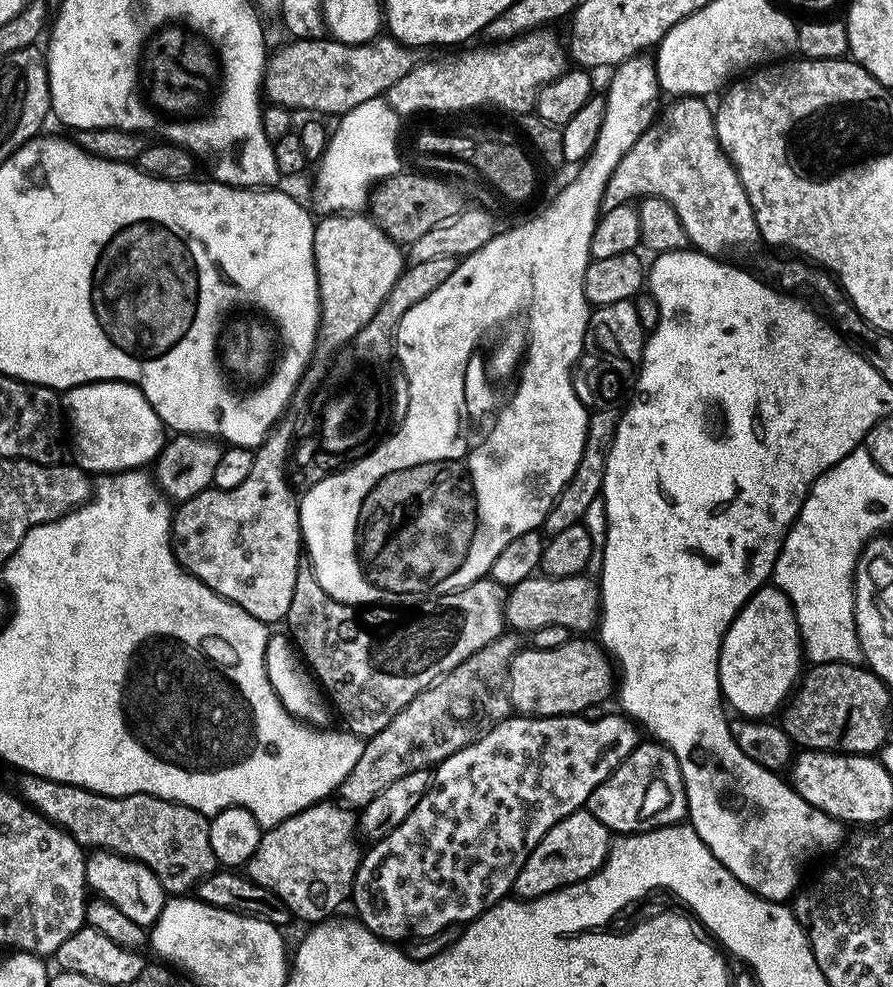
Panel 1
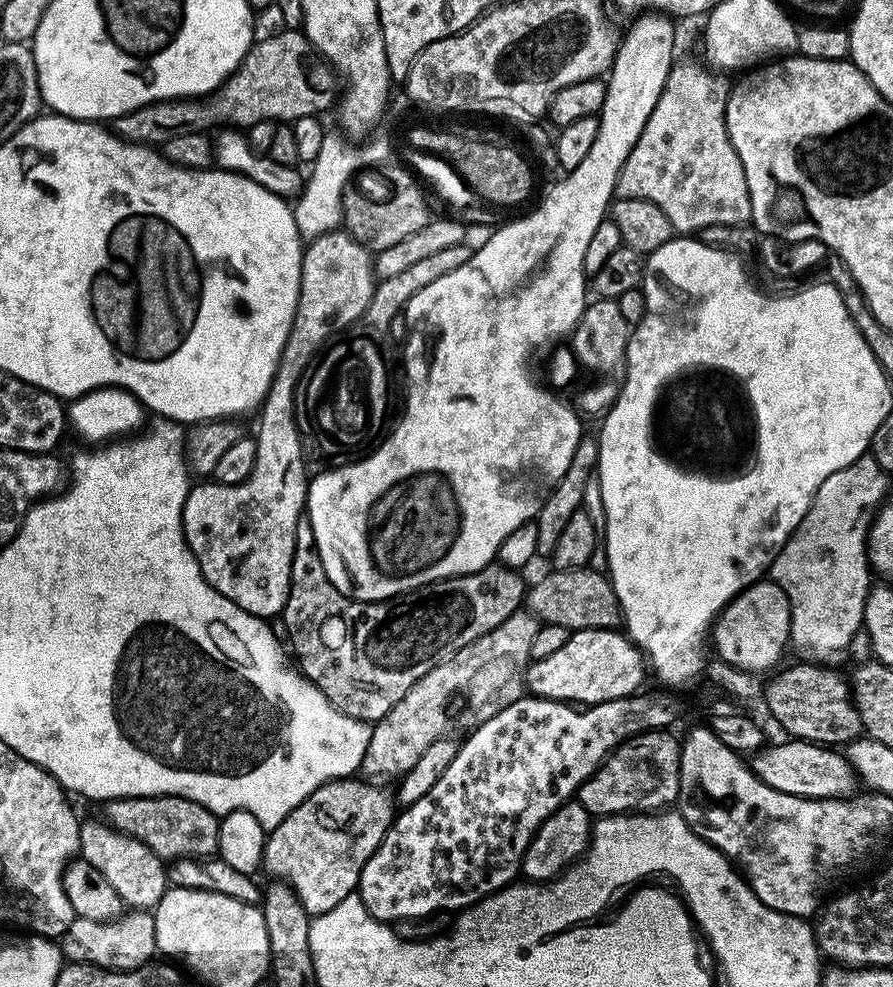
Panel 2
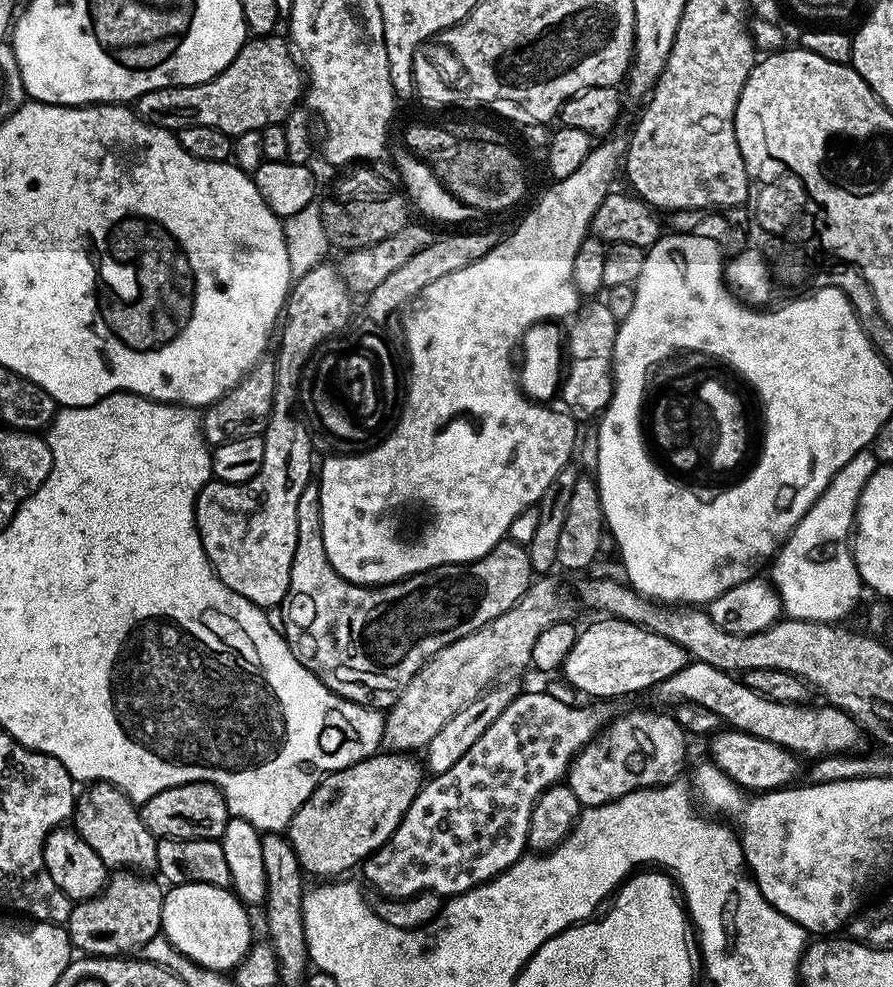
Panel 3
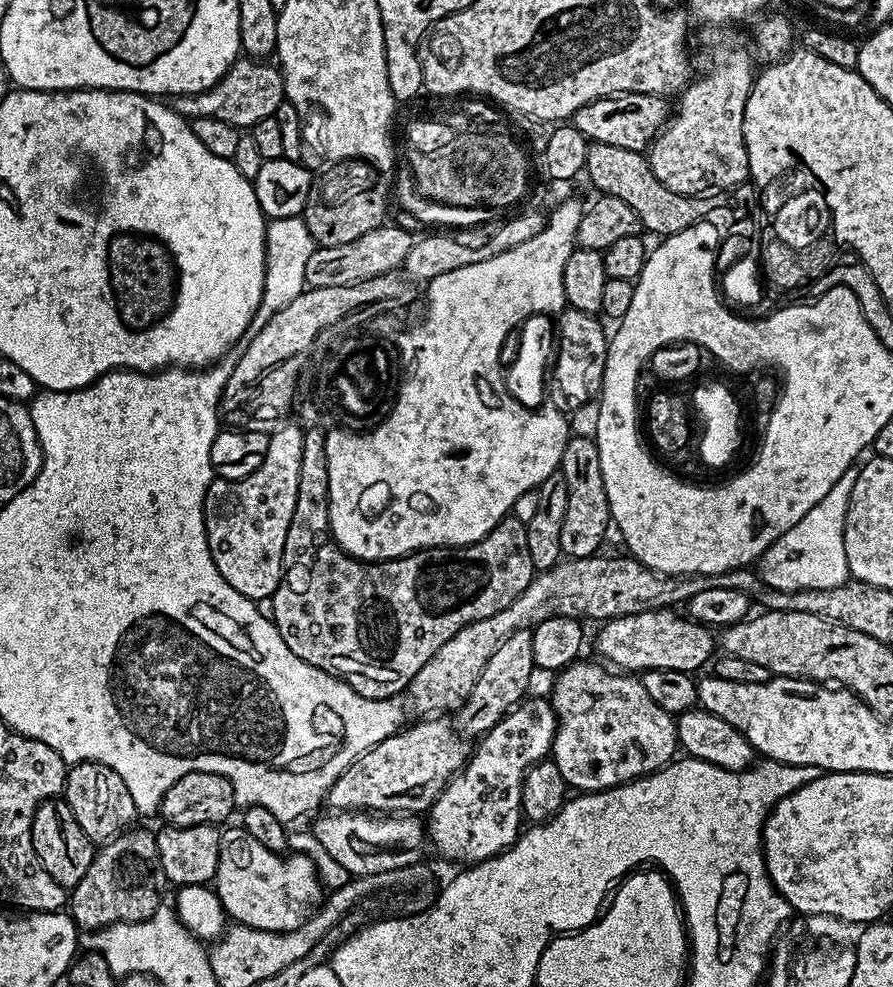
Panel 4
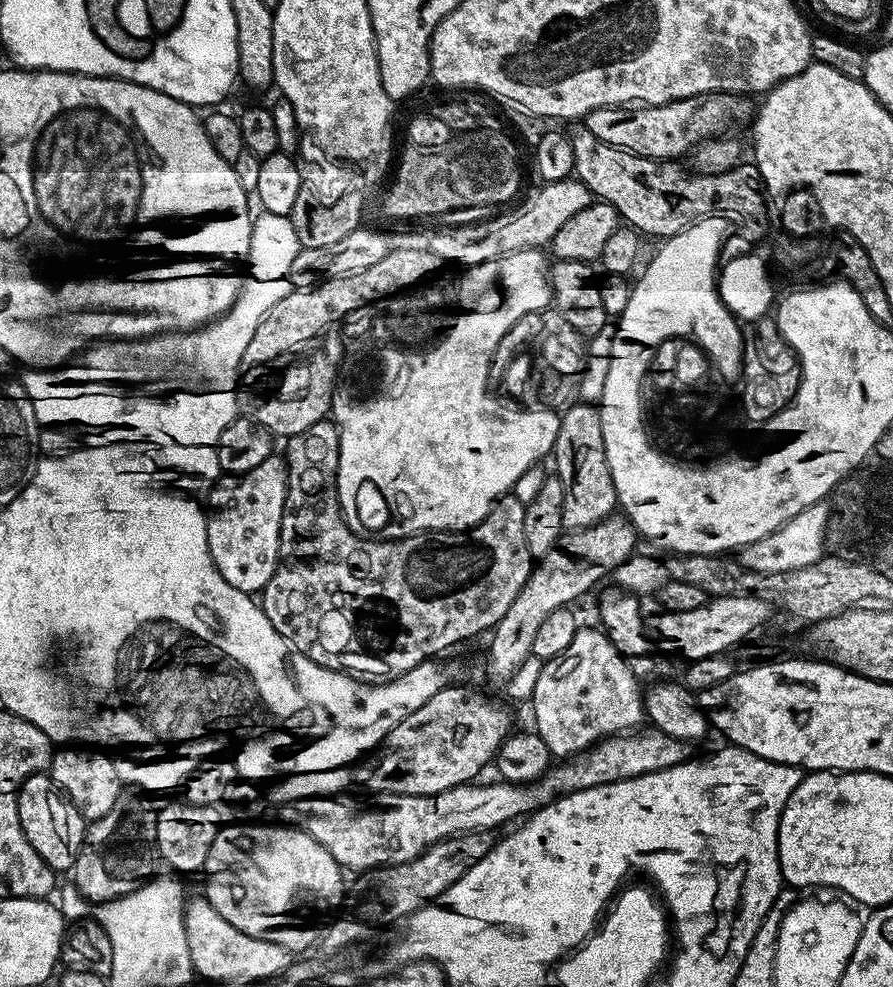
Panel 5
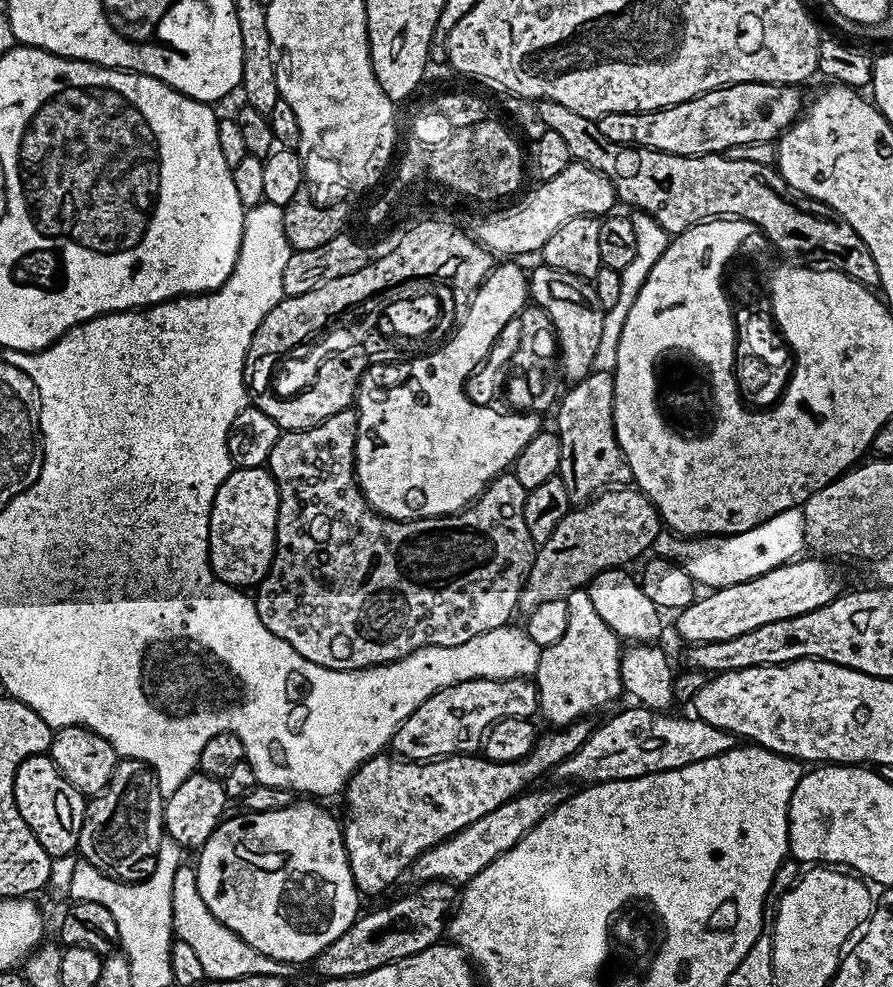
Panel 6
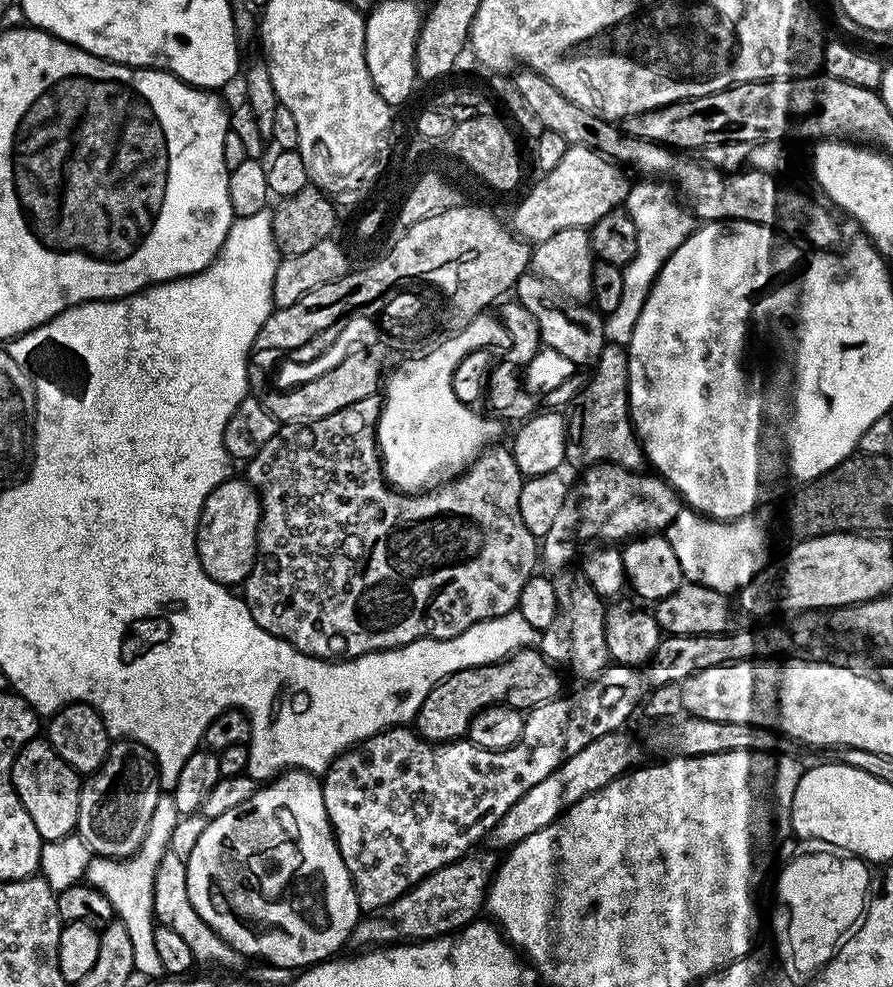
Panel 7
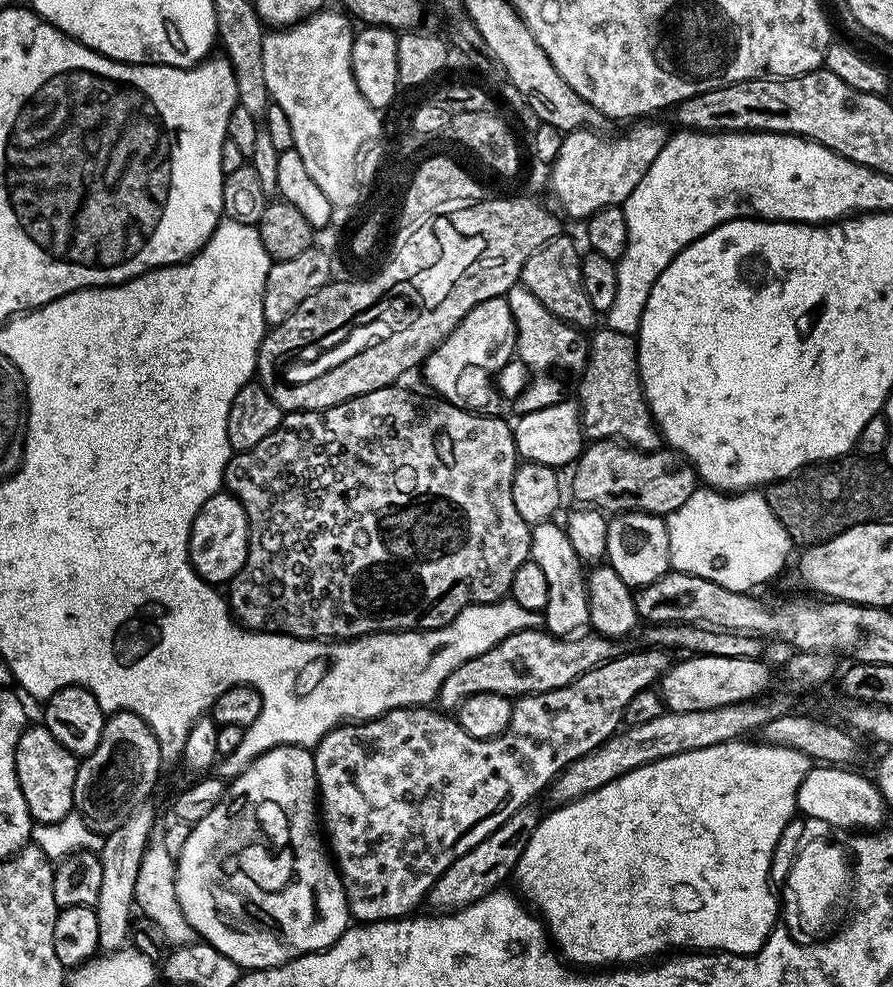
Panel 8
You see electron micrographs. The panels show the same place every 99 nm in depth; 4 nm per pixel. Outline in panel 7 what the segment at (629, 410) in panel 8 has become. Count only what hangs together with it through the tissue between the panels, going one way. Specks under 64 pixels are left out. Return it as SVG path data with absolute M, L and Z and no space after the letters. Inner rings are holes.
M605 343L602 354L591 365L592 377L581 387L566 412L568 441L566 460L576 470L593 468L596 464L620 464L640 470L645 467L644 449L632 428L628 413L628 354L619 344Z

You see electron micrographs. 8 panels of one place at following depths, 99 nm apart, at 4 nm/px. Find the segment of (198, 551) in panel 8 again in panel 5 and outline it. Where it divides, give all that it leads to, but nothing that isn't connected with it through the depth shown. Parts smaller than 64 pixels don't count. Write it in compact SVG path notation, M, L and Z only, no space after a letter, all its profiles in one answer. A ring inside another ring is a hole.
M280 454L266 458L266 462L254 466L254 470L249 472L221 475L212 491L208 493L206 497L208 517L206 538L210 546L210 558L218 574L222 574L222 578L226 578L230 586L249 594L260 594L270 582L276 569L276 563L280 560L280 527L287 493L288 465L285 457Z

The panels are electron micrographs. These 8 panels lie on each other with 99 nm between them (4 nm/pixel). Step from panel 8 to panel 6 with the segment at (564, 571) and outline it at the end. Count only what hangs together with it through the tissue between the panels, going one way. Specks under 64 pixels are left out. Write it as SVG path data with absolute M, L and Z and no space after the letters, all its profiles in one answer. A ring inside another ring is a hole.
M586 590L571 592L566 597L570 619L566 625L566 631L558 642L540 649L538 666L534 673L536 689L540 695L539 711L544 712L544 716L549 720L549 725L563 726L572 724L575 720L582 720L591 717L591 712L596 712L599 708L604 708L607 704L615 702L622 696L624 682L620 677L620 657L622 655L622 640L617 634L602 620L594 604L590 600L590 594Z

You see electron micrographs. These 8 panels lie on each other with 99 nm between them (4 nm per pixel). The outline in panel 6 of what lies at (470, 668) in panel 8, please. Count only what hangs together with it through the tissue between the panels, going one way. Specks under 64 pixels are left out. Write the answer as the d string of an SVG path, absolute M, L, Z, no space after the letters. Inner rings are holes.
M515 676L509 680L474 678L438 690L410 718L400 723L390 748L405 760L439 760L442 756L472 754L483 745L484 735L502 718L532 718L540 707L535 679Z

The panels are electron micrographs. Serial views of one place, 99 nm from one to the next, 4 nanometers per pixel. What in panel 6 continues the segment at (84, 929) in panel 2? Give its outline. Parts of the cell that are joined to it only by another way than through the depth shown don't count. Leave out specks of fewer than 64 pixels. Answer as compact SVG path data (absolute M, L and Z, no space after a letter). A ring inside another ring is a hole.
M127 758L121 759L116 765L114 774L110 778L108 785L103 788L97 796L91 797L87 801L84 810L84 821L82 822L82 830L80 831L80 847L78 849L79 855L83 859L91 862L93 869L103 870L105 873L111 874L115 879L125 882L139 882L145 880L148 876L153 875L157 871L155 856L160 852L160 843L165 843L166 833L164 830L164 802L165 797L160 796L160 784L158 781L157 773L153 772L151 768L142 760L129 760Z

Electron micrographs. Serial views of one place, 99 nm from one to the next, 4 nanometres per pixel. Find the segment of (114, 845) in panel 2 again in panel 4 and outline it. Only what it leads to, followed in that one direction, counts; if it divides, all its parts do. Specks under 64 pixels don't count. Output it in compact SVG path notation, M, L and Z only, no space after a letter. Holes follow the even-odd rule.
M81 760L68 768L62 799L70 806L78 826L82 826L84 833L94 842L107 842L113 836L121 835L133 827L132 819L138 816L134 798L130 798L130 790L126 790L126 782L99 760Z

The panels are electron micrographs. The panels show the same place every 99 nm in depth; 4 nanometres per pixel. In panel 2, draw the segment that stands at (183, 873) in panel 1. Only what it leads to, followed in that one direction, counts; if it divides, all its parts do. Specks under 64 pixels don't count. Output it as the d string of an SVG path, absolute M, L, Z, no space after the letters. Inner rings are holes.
M123 796L103 805L103 819L150 846L161 860L171 862L181 858L208 858L220 847L220 820L198 802L181 796Z

